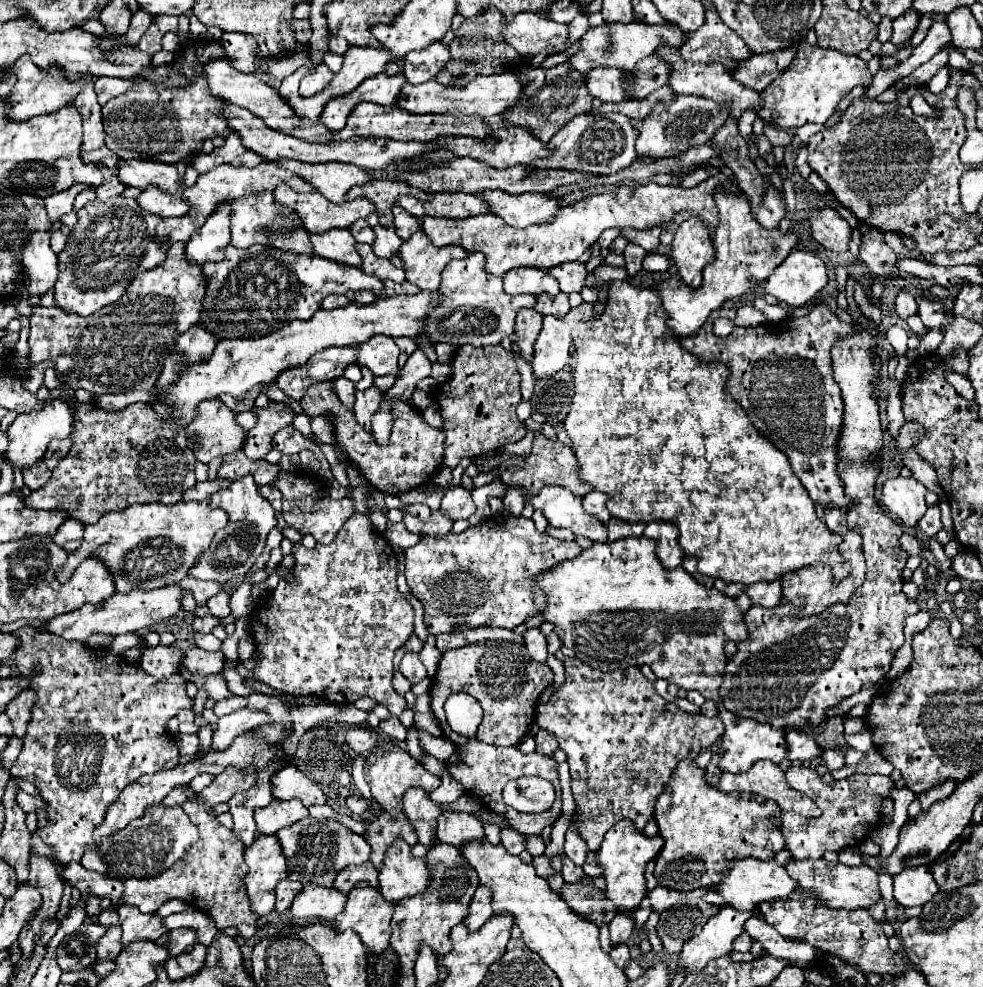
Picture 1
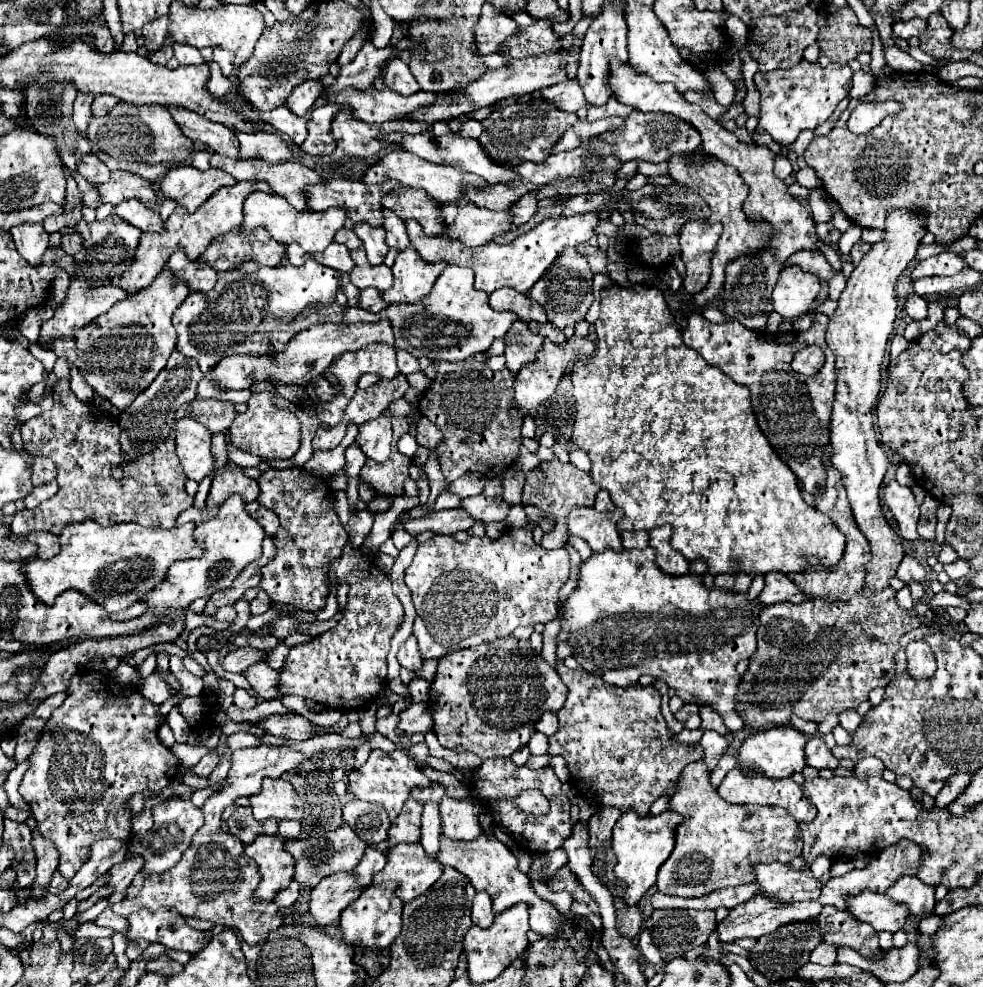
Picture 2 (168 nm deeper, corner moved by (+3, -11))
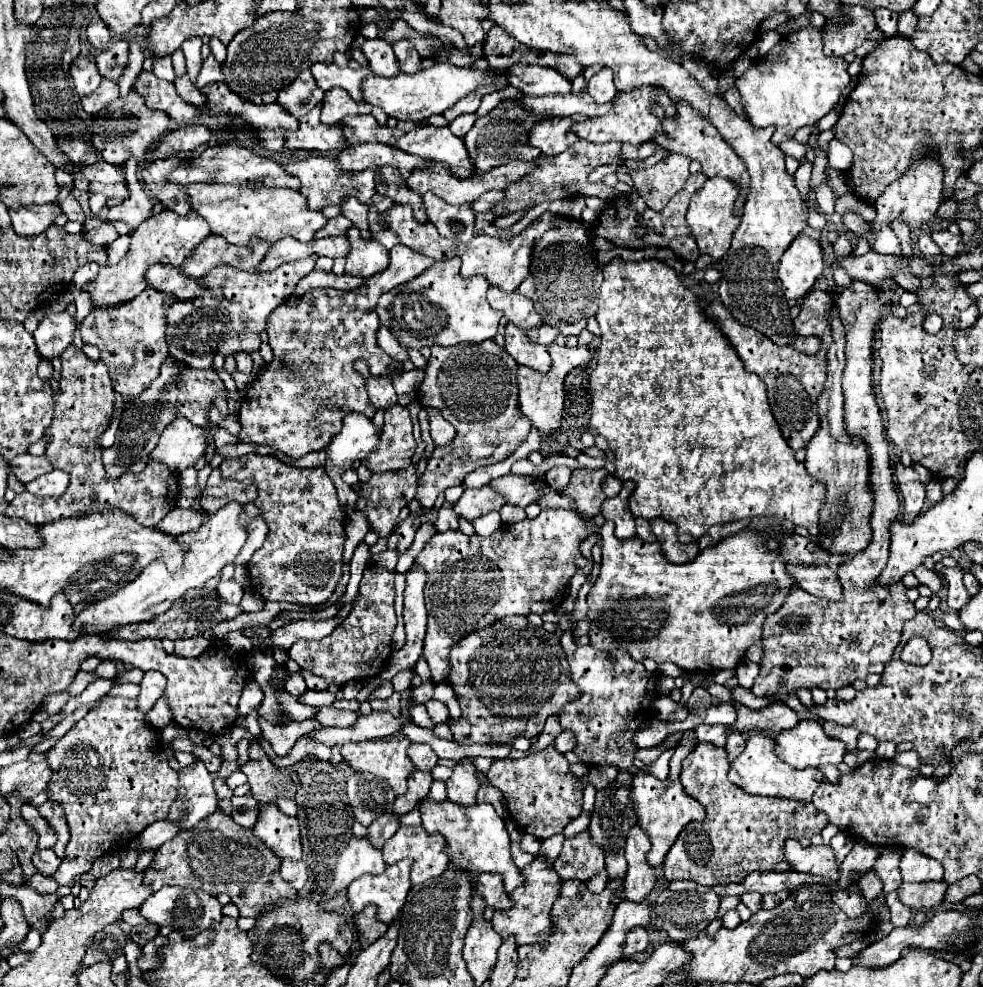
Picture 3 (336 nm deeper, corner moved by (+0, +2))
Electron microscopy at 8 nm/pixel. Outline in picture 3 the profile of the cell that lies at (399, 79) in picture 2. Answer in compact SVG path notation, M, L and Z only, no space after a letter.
M367 39L361 47L363 55L369 61L369 69L373 73L379 73L381 77L393 77L399 73L399 63L395 59L395 53L391 45L383 39Z

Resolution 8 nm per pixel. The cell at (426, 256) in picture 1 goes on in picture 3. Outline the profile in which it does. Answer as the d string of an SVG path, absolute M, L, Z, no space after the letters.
M393 245L387 269L365 279L361 287L351 291L315 289L301 297L295 307L281 303L267 317L273 361L265 365L263 373L245 391L245 401L237 415L241 423L237 439L241 443L269 445L293 459L301 459L329 445L331 437L343 427L341 415L361 413L373 419L377 407L371 405L365 377L353 369L353 363L365 359L371 377L385 377L389 381L395 373L403 373L403 365L393 361L377 345L377 299L393 287L415 279L433 263L429 257L409 251L405 245Z

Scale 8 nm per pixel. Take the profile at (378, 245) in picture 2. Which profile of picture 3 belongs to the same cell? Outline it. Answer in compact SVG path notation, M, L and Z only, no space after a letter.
M345 197L339 207L341 207L341 215L345 215L361 231L361 237L365 241L369 241L371 231L369 231L369 225L367 225L367 205L359 203L355 197Z

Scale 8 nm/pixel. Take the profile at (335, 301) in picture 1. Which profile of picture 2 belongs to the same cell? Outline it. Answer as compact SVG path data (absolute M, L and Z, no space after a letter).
M448 266L440 276L438 282L434 284L434 288L430 290L428 296L424 296L424 300L416 302L416 304L392 304L388 306L388 310L384 310L384 314L368 314L362 308L346 308L342 314L342 320L346 324L356 324L356 322L376 322L376 318L388 318L392 322L394 334L396 334L396 346L410 352L416 358L430 358L430 360L466 360L474 354L480 354L484 350L488 350L492 346L494 340L504 338L506 332L510 330L512 322L518 318L514 312L498 312L490 306L488 302L488 294L480 292L474 288L474 272L470 268L462 268L462 266Z

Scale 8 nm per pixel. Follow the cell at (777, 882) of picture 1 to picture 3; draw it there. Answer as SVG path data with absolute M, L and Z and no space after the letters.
M789 839L785 843L785 857L795 871L821 875L833 881L839 879L839 863L835 861L835 851L829 845L801 847L797 841Z

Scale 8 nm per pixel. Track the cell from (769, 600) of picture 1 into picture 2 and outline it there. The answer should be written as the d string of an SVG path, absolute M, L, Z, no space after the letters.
M766 574L764 580L766 580L766 586L758 596L764 606L772 606L778 602L800 604L804 600L802 590L796 588L786 574Z

